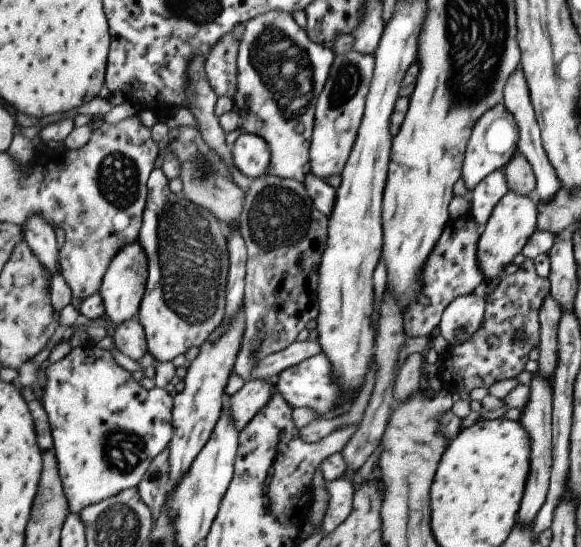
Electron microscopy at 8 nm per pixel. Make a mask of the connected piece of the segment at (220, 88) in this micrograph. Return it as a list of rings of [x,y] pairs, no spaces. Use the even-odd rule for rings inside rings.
[[[243,22],[237,23],[227,31],[205,55],[203,70],[205,78],[216,97],[233,99],[236,89],[236,56],[239,39],[243,34]]]

